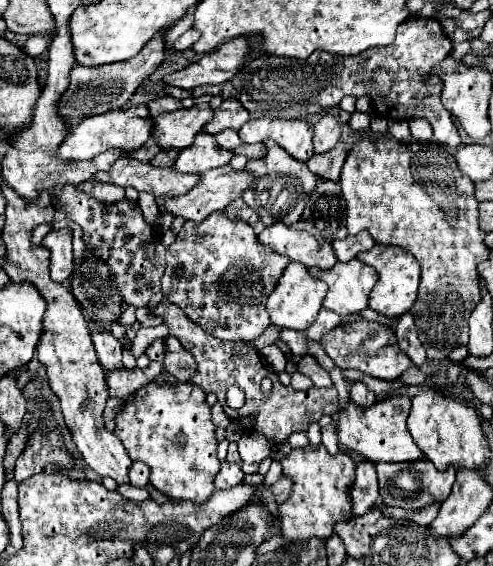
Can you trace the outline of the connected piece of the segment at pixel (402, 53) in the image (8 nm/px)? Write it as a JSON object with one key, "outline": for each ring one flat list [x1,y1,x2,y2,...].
{"outline":[[413,16,413,18,407,18,403,24,399,24,397,36,389,46,369,48,367,52,363,52,359,56,337,56,337,54,327,54,327,52,317,50,305,60,287,58,287,56,253,58,241,68,239,76,235,76,231,82,225,82,223,85,199,86,191,90,191,96,196,98,209,94,223,96,223,98,229,98,229,96,237,98,243,104,243,108,251,114,251,118,261,118,261,116,269,116,269,118,305,118,309,114,315,114,317,106,323,108,323,110,331,108,331,106,337,106,341,102,341,98,347,96,347,94,357,96,357,98,363,96,363,94,369,94,369,98,373,100,373,108,379,116,385,116,389,120,425,118,431,124,433,138,437,142,447,144,449,148,459,148,461,146,461,136,455,128,453,116,441,104,439,92,441,92,443,84,439,84,439,78,435,78,435,76,429,78,427,76,433,70,433,66,439,64,439,60,443,60,445,56,451,54,451,50,453,50,453,42,449,40,449,36,443,34,443,28,437,20]]}

